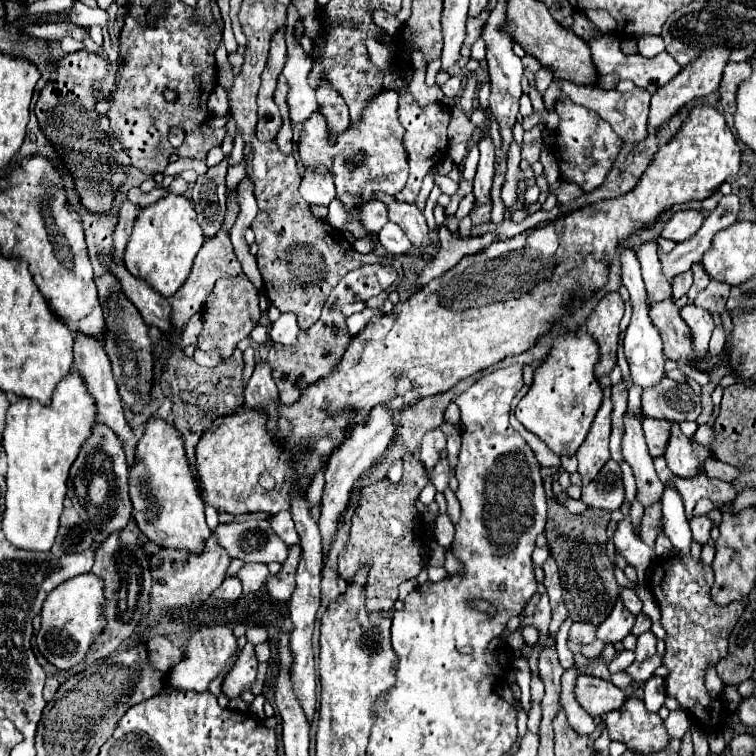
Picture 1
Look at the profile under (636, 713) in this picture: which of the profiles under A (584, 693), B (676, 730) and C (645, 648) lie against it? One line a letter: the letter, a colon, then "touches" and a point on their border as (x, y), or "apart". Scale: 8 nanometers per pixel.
A: touches (620, 706)
B: touches (666, 730)
C: apart

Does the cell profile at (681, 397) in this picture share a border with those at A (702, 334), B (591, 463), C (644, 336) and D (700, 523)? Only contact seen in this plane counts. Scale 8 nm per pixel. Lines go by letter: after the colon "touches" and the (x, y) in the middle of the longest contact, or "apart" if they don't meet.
A: apart
B: apart
C: touches (654, 385)
D: apart

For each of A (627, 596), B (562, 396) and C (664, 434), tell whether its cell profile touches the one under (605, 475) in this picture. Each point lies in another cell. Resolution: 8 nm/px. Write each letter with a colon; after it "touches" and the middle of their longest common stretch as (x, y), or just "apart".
A: apart
B: apart
C: apart

